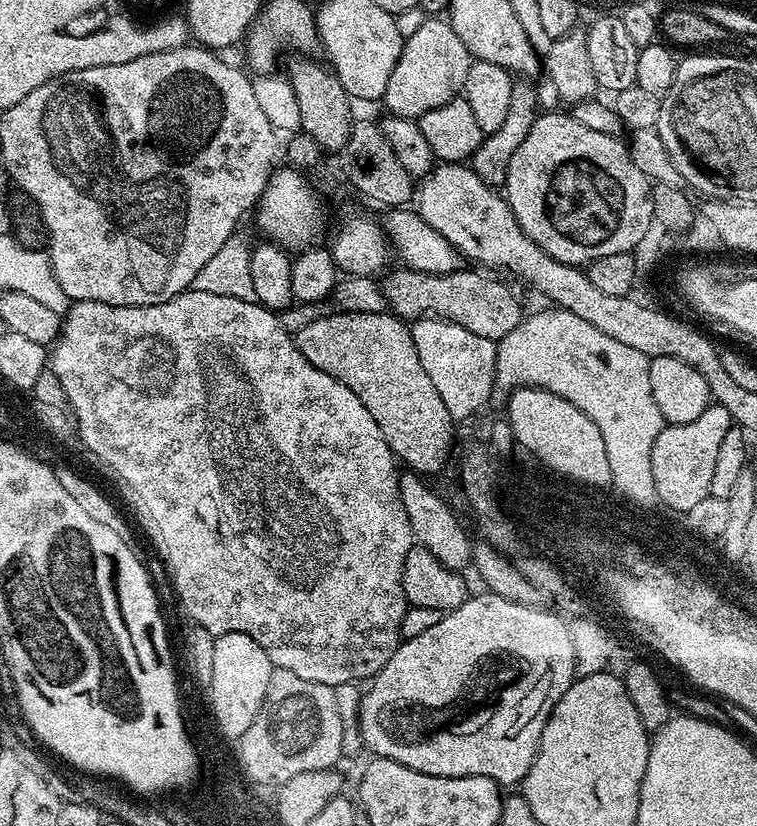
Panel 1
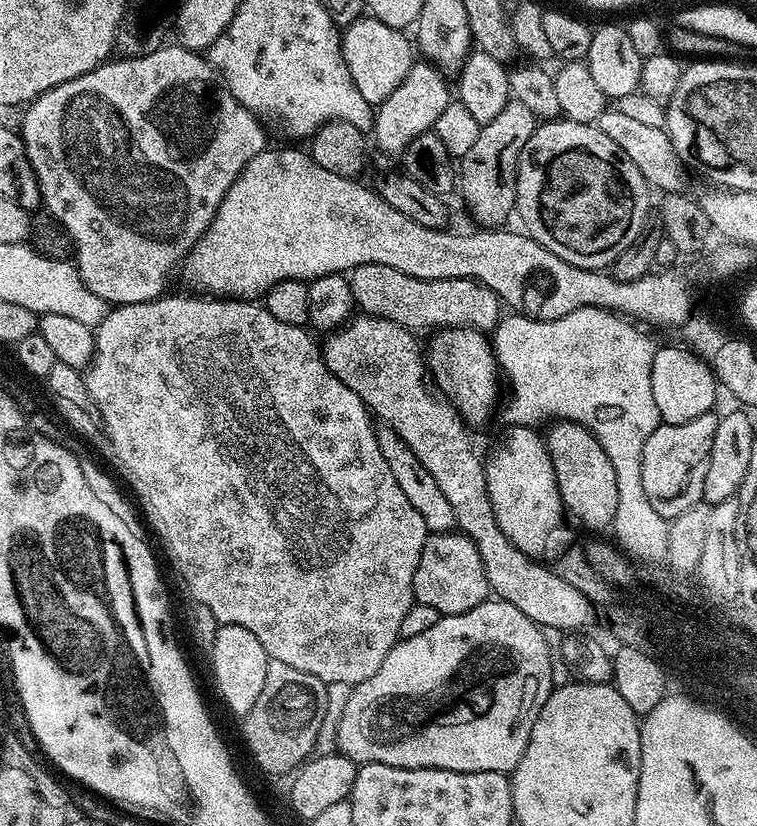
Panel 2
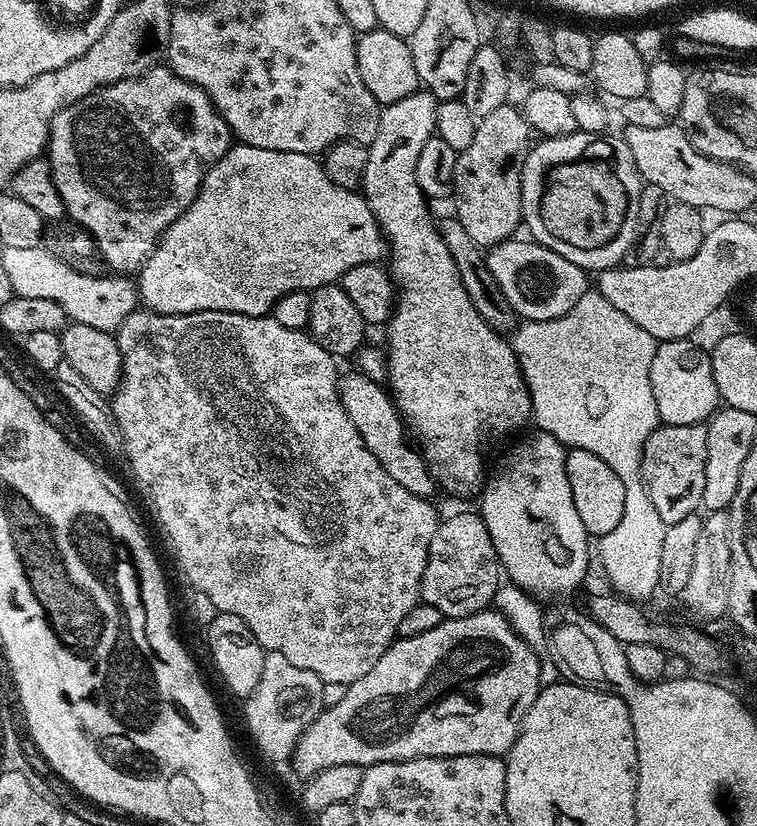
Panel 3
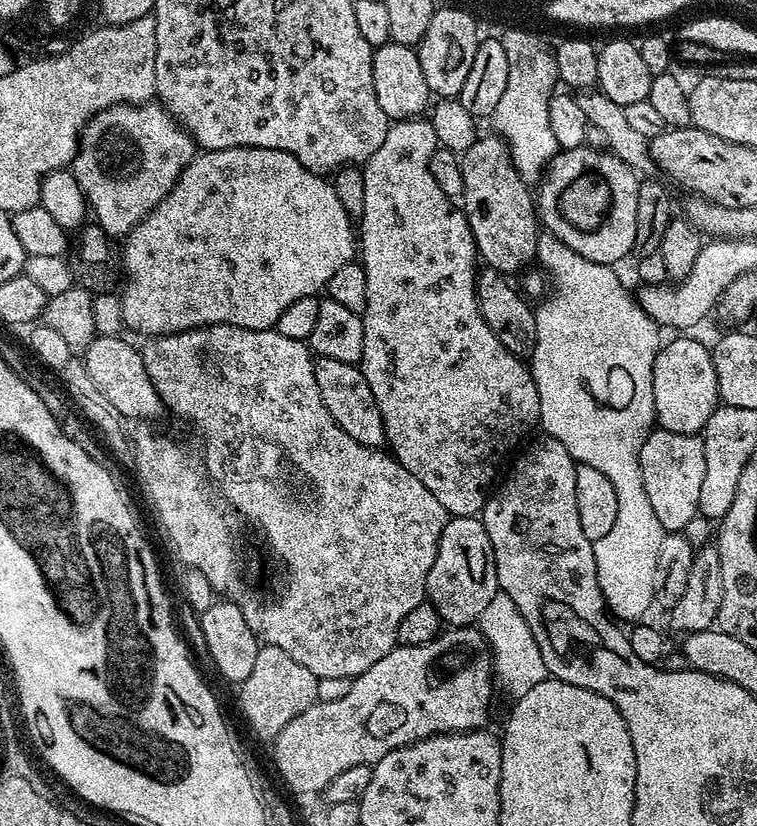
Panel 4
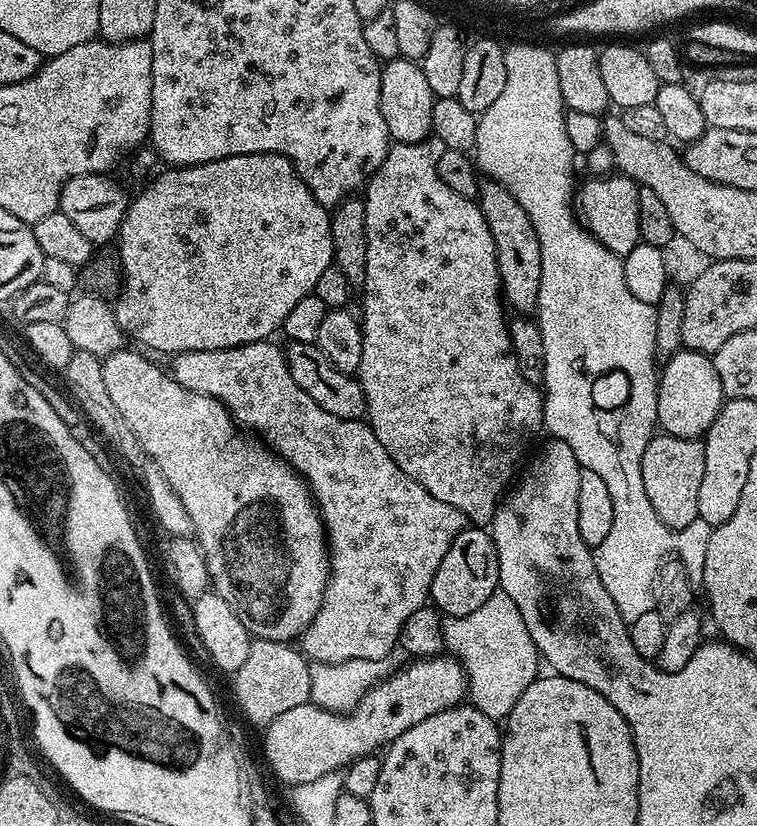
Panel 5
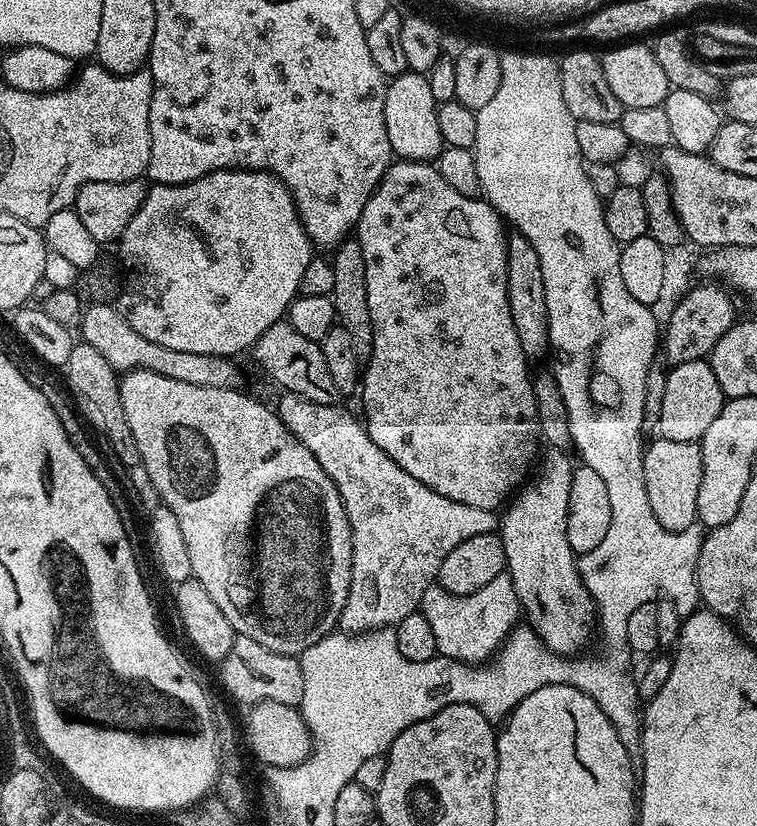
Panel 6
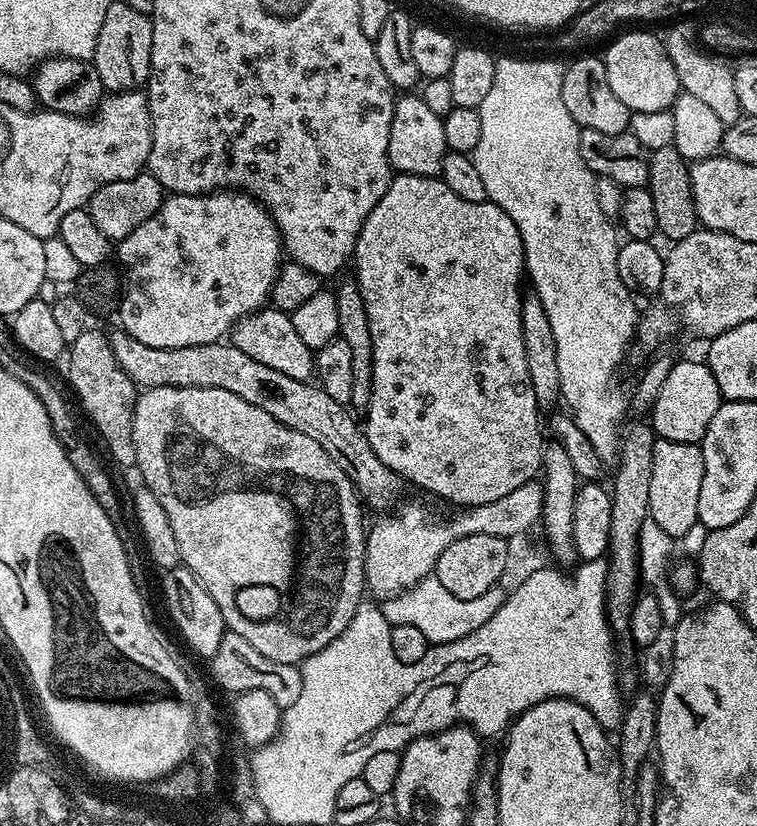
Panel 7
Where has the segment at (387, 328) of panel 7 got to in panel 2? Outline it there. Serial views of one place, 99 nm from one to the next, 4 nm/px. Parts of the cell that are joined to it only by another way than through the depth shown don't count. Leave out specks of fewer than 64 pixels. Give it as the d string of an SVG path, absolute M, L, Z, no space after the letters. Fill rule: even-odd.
M427 62L413 63L410 74L402 78L402 86L390 94L374 112L374 133L376 144L384 152L403 153L404 147L418 134L433 131L436 127L438 114L446 110L450 102L448 84L445 73L441 72L434 64ZM445 328L437 331L437 335L429 344L426 344L426 367L434 381L435 387L447 399L451 400L460 417L464 419L465 425L484 424L492 416L492 411L497 411L496 395L502 388L502 373L496 363L496 354L492 350L492 341L483 332L474 328Z

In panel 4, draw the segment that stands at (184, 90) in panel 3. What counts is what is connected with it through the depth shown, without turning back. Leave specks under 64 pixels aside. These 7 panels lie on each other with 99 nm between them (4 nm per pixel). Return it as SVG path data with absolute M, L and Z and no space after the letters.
M149 102L147 104L115 104L112 108L104 108L103 111L97 112L95 116L89 116L88 123L84 125L78 141L78 151L76 157L72 159L70 171L72 177L78 182L78 186L82 190L82 194L86 198L91 215L96 216L95 223L98 225L99 231L103 232L109 238L127 237L134 226L141 224L145 218L155 210L158 202L162 202L162 198L166 198L166 194L176 185L176 179L182 174L184 167L192 161L192 157L197 155L198 145L193 140L192 135L187 132L180 124L176 123L176 119L172 117L165 108L161 108L159 103Z

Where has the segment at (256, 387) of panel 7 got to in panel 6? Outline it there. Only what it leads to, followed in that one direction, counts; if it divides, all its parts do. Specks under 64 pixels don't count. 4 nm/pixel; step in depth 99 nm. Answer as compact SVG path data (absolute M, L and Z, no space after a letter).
M88 304L80 317L79 335L83 343L94 346L106 362L116 369L117 373L133 372L136 368L162 374L162 378L174 378L178 382L190 382L190 386L210 386L211 388L239 389L240 372L236 369L237 361L226 356L210 354L186 354L186 350L169 350L167 346L158 346L150 342L126 322L119 307L111 304Z

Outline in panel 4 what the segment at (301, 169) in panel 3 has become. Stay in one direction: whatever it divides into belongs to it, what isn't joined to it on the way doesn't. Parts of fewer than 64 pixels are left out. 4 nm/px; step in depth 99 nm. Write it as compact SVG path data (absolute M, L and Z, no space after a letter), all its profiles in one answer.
M227 148L213 152L204 150L193 156L192 161L176 179L176 185L166 194L166 198L158 202L155 210L141 224L132 228L123 244L122 272L126 279L119 293L120 316L130 331L137 332L144 336L143 338L169 336L191 328L208 328L212 324L242 326L246 330L275 329L286 306L298 302L298 298L303 296L323 293L330 277L342 266L353 263L358 256L358 232L354 227L353 217L348 216L342 202L338 202L338 194L334 194L331 183L321 173L306 170L302 162L294 158L294 154L273 148Z

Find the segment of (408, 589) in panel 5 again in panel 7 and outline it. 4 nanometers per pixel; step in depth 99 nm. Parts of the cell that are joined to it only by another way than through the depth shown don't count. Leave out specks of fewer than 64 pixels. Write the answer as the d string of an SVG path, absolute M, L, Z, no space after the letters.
M533 482L518 486L518 490L506 494L506 498L498 498L498 502L474 504L456 510L460 512L453 516L434 516L416 504L381 515L384 516L381 520L373 524L371 521L364 541L364 583L367 591L373 592L377 596L375 599L383 602L400 595L407 588L413 588L418 581L433 575L442 550L458 538L466 538L470 534L494 534L511 541L512 536L520 536L532 527L536 528L543 514L543 496L543 483Z

